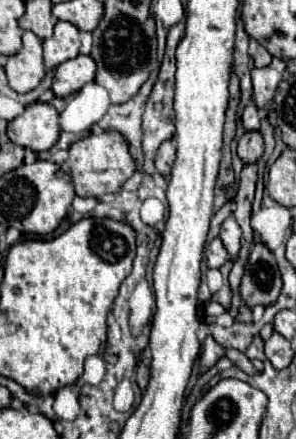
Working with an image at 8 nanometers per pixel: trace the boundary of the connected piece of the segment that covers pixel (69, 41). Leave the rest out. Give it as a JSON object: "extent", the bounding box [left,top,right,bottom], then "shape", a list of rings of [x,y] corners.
{"extent":[44,21,80,69],"shape":[[[58,21],[54,25],[52,37],[44,39],[44,65],[56,69],[60,63],[74,59],[80,53],[78,29],[68,21]]]}

